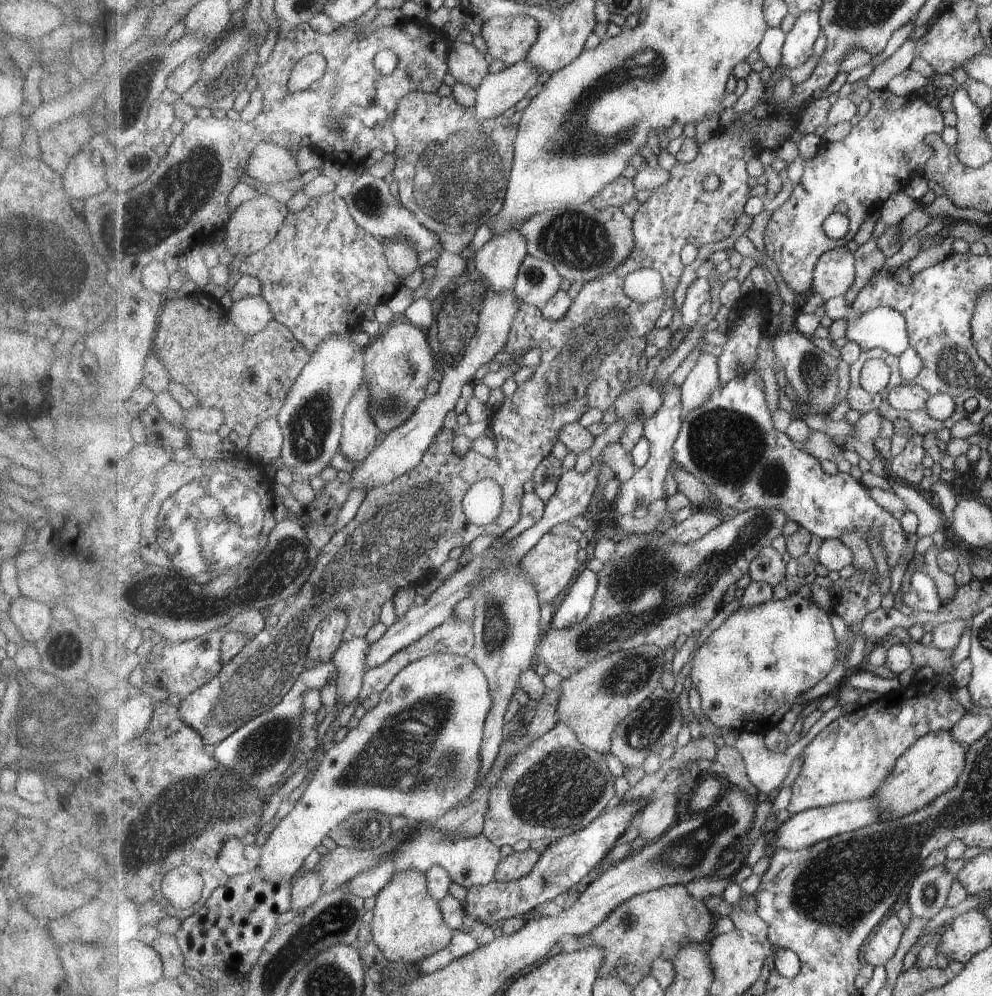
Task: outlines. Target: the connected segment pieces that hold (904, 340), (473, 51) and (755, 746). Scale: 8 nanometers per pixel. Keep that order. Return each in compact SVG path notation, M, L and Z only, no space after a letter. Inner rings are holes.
M846 295L833 297L823 304L826 307L827 317L834 321L847 322L847 334L844 337L848 341L859 344L864 351L869 349L883 349L889 354L901 356L910 347L910 334L908 322L904 314L889 306L877 306L869 312L857 314L853 305L849 302Z
M455 41L449 54L450 73L461 84L467 84L475 92L484 83L489 74L487 54L481 54L475 46Z
M752 732L740 733L734 746L742 752L749 780L762 796L769 799L781 790L781 784L789 776L793 762L802 752L797 741L790 741L782 753L772 752L765 746L764 734Z

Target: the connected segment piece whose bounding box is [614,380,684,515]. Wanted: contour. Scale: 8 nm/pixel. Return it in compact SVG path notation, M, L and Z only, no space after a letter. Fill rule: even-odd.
M666 381L664 388L663 406L644 422L644 435L651 441L652 455L649 462L627 481L620 485L617 491L617 499L614 503L615 510L619 515L631 515L637 508L649 508L659 498L666 498L665 478L669 474L669 468L675 461L674 444L678 439L683 421L682 387L675 386L672 381Z

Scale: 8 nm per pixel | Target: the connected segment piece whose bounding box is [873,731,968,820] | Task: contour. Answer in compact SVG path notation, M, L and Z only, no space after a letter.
M931 731L921 737L899 760L889 777L877 789L874 800L882 811L883 820L903 818L929 806L936 798L958 785L966 768L967 747L950 731Z

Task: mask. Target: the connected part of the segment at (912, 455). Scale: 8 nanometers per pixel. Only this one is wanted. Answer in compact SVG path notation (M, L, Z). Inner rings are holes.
M913 434L909 437L904 451L889 461L889 475L909 485L918 488L919 482L923 480L923 456L927 454L924 447L924 435Z

